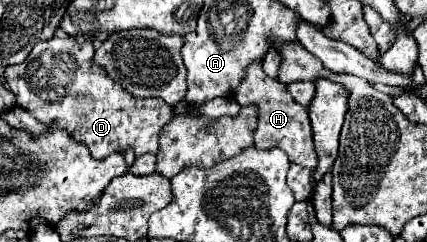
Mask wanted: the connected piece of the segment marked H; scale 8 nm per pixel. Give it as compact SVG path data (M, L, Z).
M254 63L246 69L246 77L240 83L234 97L242 107L254 105L258 109L258 125L254 129L254 147L258 147L258 149L280 147L280 149L286 151L286 155L290 157L292 163L314 169L316 155L314 155L314 143L312 143L312 129L310 129L308 111L292 99L292 95L286 91L284 83L264 75L262 63Z

